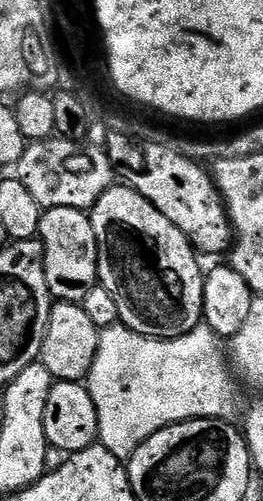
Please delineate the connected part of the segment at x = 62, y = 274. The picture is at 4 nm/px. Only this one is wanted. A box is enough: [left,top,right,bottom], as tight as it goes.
[38,207,98,304]

